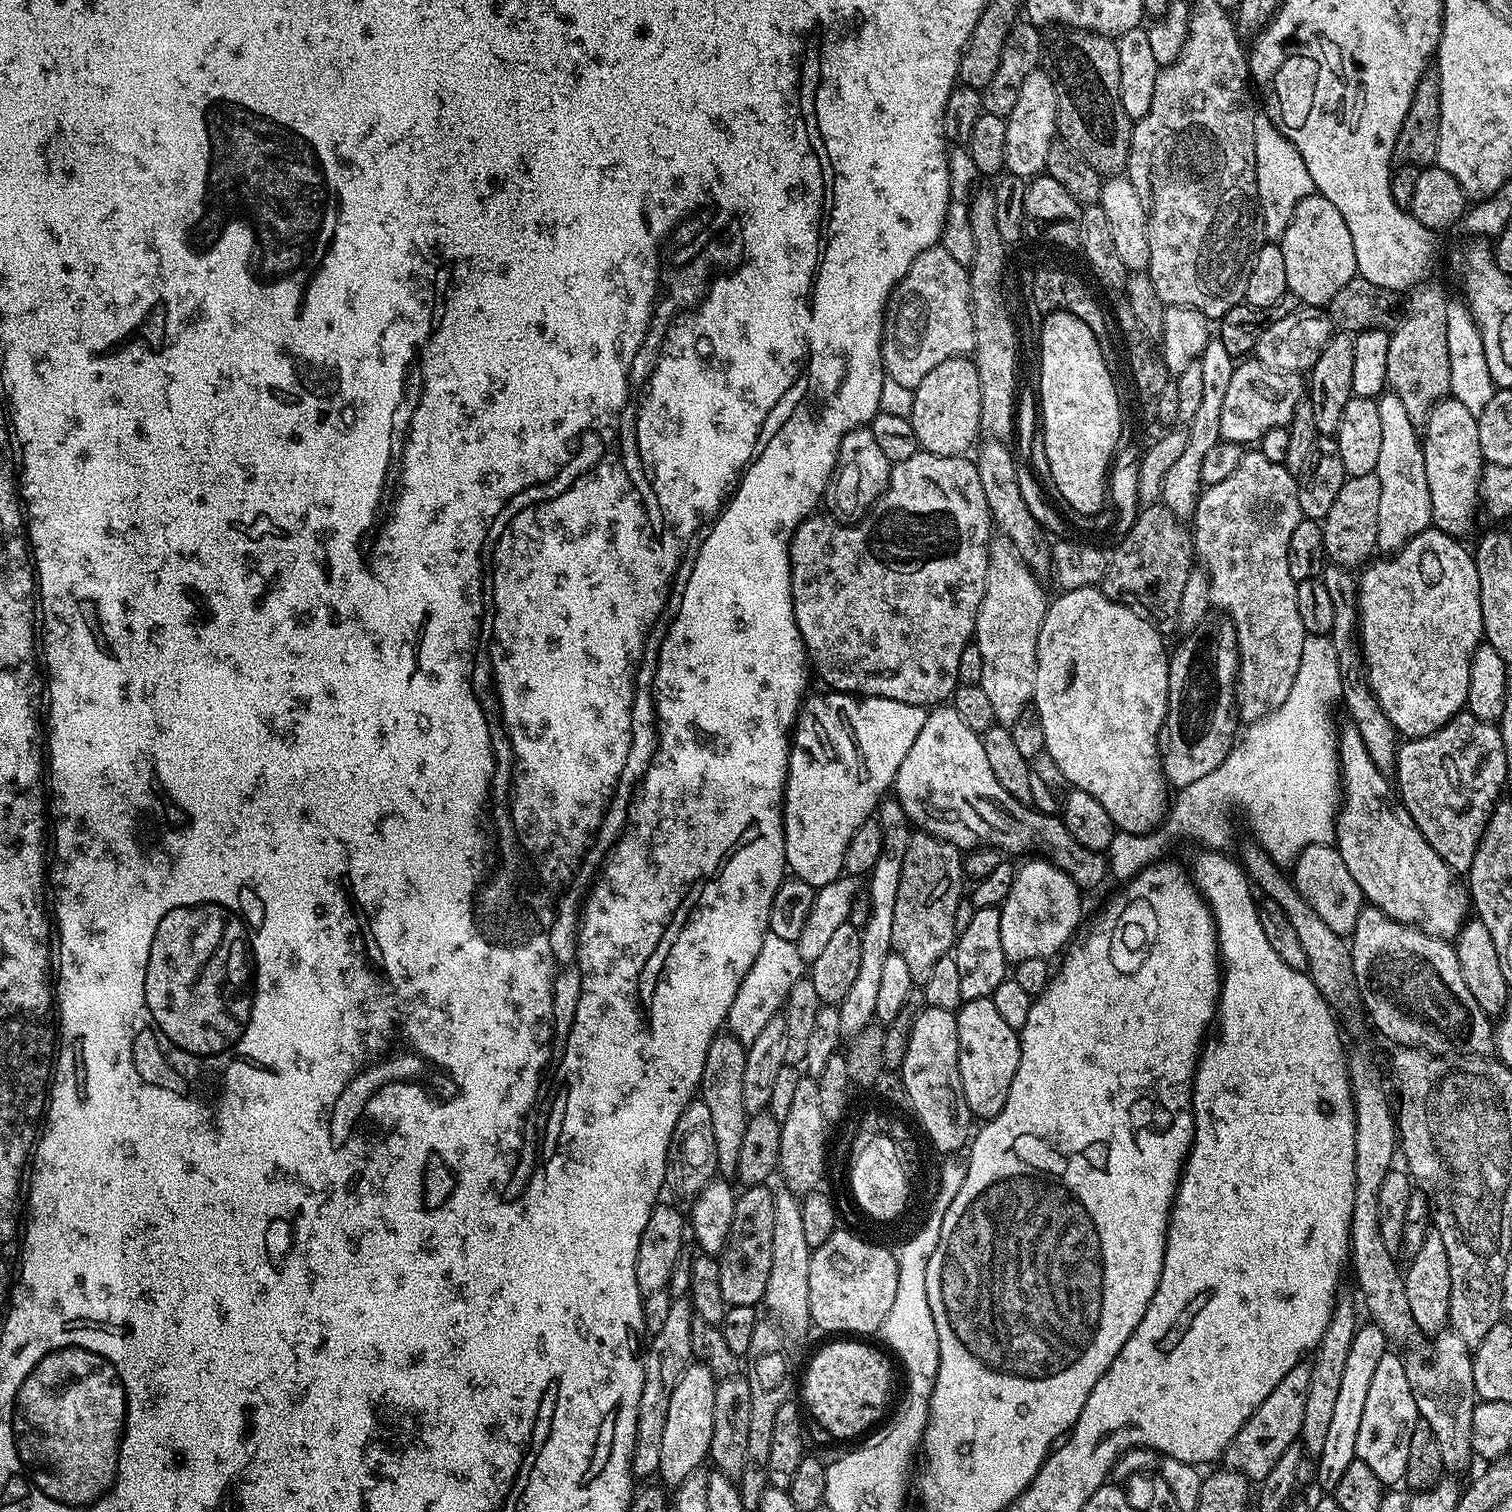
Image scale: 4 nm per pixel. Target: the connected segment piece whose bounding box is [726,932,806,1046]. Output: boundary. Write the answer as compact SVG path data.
M769 932L762 942L762 950L758 950L758 958L754 958L754 966L750 966L746 978L742 978L738 986L738 994L734 994L726 1021L727 1031L735 1034L741 1044L752 1044L769 1022L777 1019L790 990L805 976L806 961L798 954L795 943Z

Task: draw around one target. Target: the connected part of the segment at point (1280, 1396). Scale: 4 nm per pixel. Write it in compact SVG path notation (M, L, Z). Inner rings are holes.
M1301 1362L1270 1390L1266 1402L1250 1414L1250 1418L1238 1430L1238 1434L1230 1442L1230 1446L1224 1451L1222 1460L1229 1469L1236 1469L1242 1475L1246 1476L1249 1481L1259 1482L1265 1480L1274 1470L1274 1462L1286 1454L1286 1450L1291 1444L1300 1440L1300 1426L1298 1423L1298 1414L1303 1413L1306 1394L1310 1386L1311 1367L1307 1363Z

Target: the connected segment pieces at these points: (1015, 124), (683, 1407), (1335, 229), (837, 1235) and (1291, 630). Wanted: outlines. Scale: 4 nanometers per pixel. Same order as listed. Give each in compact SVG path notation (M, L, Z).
M1043 70L1031 72L1020 87L1014 110L1006 119L1006 138L1004 139L1004 168L1016 176L1035 178L1047 169L1048 157L1054 151L1052 139L1058 136L1057 81Z
M704 1362L689 1363L688 1367L679 1373L676 1385L671 1385L668 1392L668 1409L664 1419L662 1430L662 1442L660 1443L660 1466L658 1476L665 1480L665 1485L679 1486L691 1472L701 1467L703 1460L709 1459L712 1451L712 1435L714 1434L714 1394L716 1393L716 1381L718 1377Z
M1313 194L1302 198L1298 206L1292 209L1292 220L1288 223L1288 229L1279 241L1282 254L1286 260L1286 282L1288 292L1295 296L1297 301L1304 306L1324 306L1329 300L1357 275L1356 254L1354 252L1354 238L1350 236L1350 226L1346 226L1346 218L1338 214L1338 206L1330 202L1330 198Z
M838 1230L822 1242L822 1246L812 1249L810 1258L810 1312L812 1314L811 1323L817 1324L824 1332L836 1332L832 1334L855 1334L860 1338L868 1338L868 1335L879 1333L880 1327L886 1322L886 1314L890 1314L890 1306L894 1306L894 1294L898 1291L898 1262L896 1261L896 1252L893 1249L883 1248L880 1244L871 1244L868 1240L863 1240L860 1236L855 1236L852 1232Z
M1258 450L1245 451L1230 478L1222 478L1222 482L1209 484L1201 491L1194 513L1194 552L1199 563L1201 560L1209 564L1206 575L1210 581L1208 599L1211 607L1233 612L1248 631L1248 637L1243 638L1239 649L1238 679L1238 712L1248 722L1260 719L1286 702L1286 694L1290 694L1294 678L1298 678L1306 639L1302 618L1298 614L1298 581L1290 574L1288 565L1290 534L1294 534L1294 526L1298 526L1302 513L1297 477L1287 471L1289 469L1284 464L1270 462L1270 458Z

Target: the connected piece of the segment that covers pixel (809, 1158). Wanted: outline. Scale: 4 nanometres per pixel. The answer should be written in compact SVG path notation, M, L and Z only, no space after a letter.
M802 1078L794 1090L790 1110L780 1120L781 1148L778 1165L779 1175L784 1175L783 1183L791 1192L803 1194L811 1192L824 1176L824 1159L828 1156L829 1121L822 1114L822 1097L818 1094L816 1080Z

